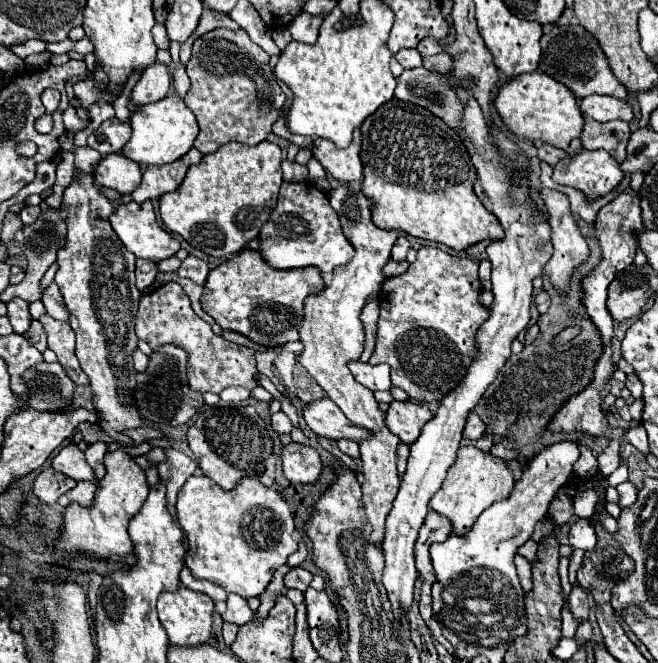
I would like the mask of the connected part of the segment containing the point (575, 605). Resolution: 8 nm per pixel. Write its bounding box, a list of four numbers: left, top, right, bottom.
[568,586,588,624]

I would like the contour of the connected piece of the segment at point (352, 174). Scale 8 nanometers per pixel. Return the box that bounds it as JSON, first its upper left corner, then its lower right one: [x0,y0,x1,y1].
[312,130,362,182]

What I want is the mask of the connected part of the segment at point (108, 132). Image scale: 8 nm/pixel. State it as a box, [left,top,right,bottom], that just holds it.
[88,118,130,154]

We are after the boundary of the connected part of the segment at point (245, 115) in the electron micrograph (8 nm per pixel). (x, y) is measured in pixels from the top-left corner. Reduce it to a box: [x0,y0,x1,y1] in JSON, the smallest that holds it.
[184,28,286,154]

